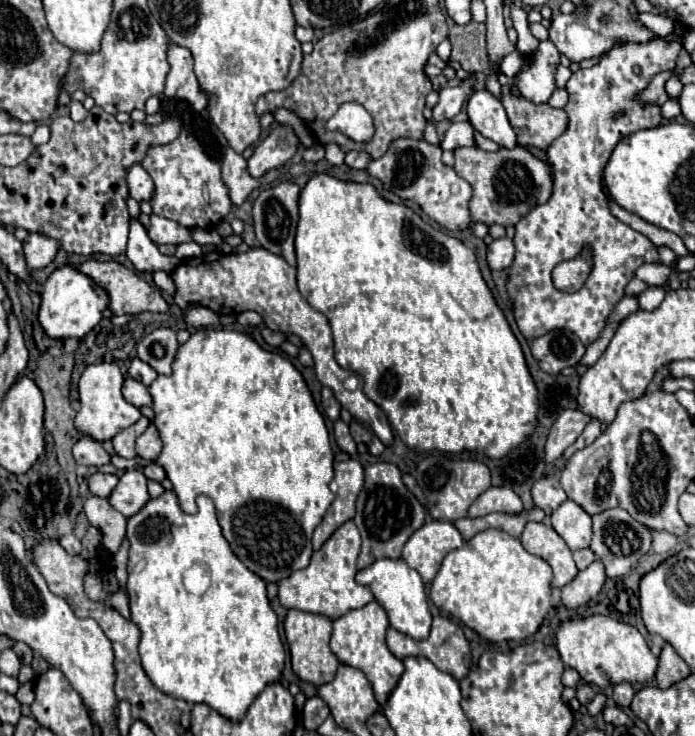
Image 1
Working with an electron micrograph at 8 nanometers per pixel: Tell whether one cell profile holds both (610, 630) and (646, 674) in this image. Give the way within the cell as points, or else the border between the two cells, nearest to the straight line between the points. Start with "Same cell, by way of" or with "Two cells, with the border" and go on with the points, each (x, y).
Same cell, by way of (630, 653)

